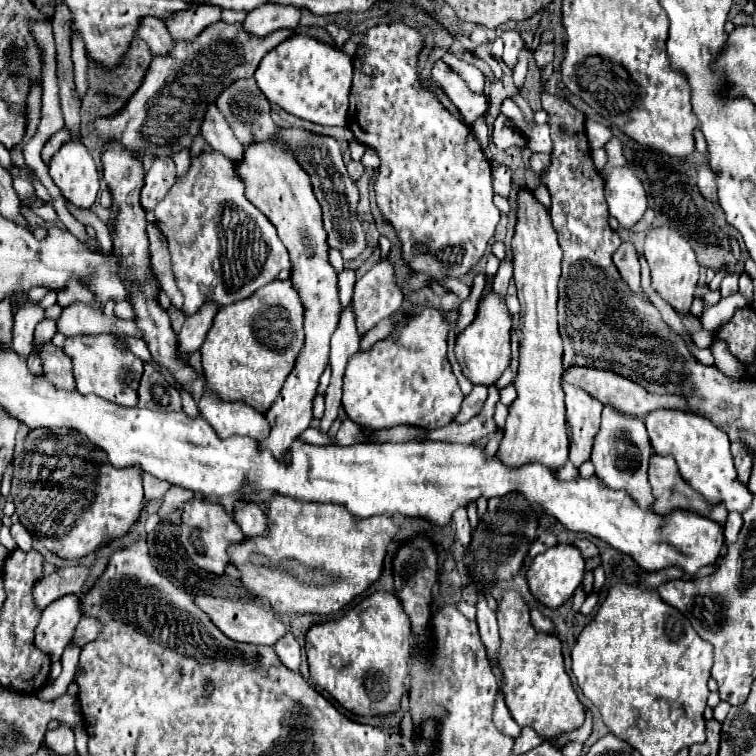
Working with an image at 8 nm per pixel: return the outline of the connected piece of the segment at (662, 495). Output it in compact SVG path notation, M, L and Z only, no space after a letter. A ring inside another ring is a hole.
M651 456L649 460L649 482L653 488L653 496L655 496L655 512L657 514L671 514L675 510L691 510L697 514L703 514L715 522L725 524L727 520L727 510L725 506L719 504L709 504L705 502L705 498L701 498L699 494L695 494L695 490L691 490L679 470L677 464L673 462L671 456Z

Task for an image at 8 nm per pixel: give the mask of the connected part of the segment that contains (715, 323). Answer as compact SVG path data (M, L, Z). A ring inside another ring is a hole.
M737 292L729 298L721 298L719 304L715 306L709 306L703 310L703 314L699 316L699 322L705 330L709 330L711 334L717 334L717 330L727 324L731 318L733 318L733 312L737 310L737 298L739 298L739 308L741 306L749 306L749 302Z

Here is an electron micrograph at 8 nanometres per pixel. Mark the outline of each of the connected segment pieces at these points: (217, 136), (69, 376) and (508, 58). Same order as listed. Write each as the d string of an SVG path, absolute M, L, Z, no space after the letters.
M209 106L209 114L201 126L201 136L207 140L207 144L225 154L231 162L241 162L243 160L243 144L233 136L229 124L225 122L223 114L217 110L217 106Z
M47 342L41 352L43 362L43 374L55 388L75 390L75 378L73 378L73 360L63 352L63 348Z
M505 30L501 34L501 40L505 42L505 52L503 52L503 62L507 66L515 66L517 64L517 56L519 56L519 50L523 46L523 38L517 30Z

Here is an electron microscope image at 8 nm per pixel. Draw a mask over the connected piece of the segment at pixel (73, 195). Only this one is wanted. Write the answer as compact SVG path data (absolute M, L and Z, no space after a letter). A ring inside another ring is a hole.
M79 140L65 142L49 162L49 174L63 196L77 208L91 208L99 192L99 174Z

